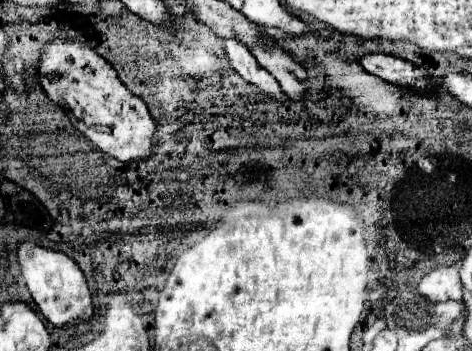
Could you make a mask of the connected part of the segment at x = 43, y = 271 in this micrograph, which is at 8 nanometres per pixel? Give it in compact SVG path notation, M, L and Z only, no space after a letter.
M19 242L17 262L37 308L51 324L65 326L71 320L89 320L93 316L93 302L85 276L67 254L39 246L35 242Z

